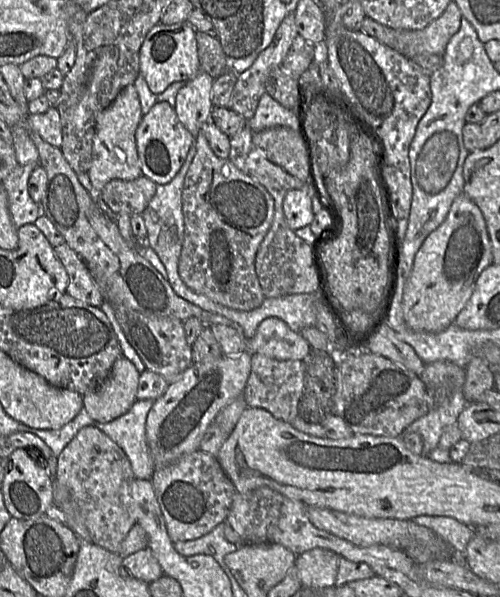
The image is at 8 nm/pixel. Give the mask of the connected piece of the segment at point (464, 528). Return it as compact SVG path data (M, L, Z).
M422 515L410 520L433 531L459 553L464 553L474 534L472 527L451 517Z

